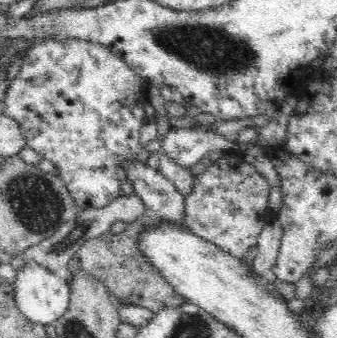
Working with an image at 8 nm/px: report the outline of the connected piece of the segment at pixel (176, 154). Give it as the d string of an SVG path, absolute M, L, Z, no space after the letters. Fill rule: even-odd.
M201 127L178 128L167 131L161 140L162 150L181 168L191 168L211 152L235 152L237 143L221 134Z

